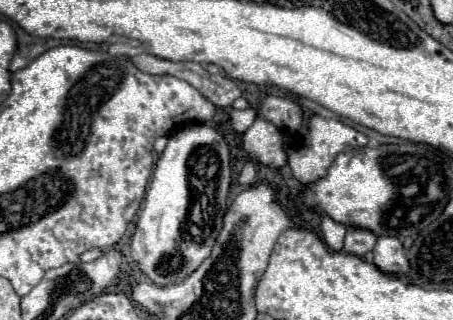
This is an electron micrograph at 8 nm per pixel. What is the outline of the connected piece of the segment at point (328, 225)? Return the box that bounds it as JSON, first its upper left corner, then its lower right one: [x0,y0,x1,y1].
[321,216,347,250]

